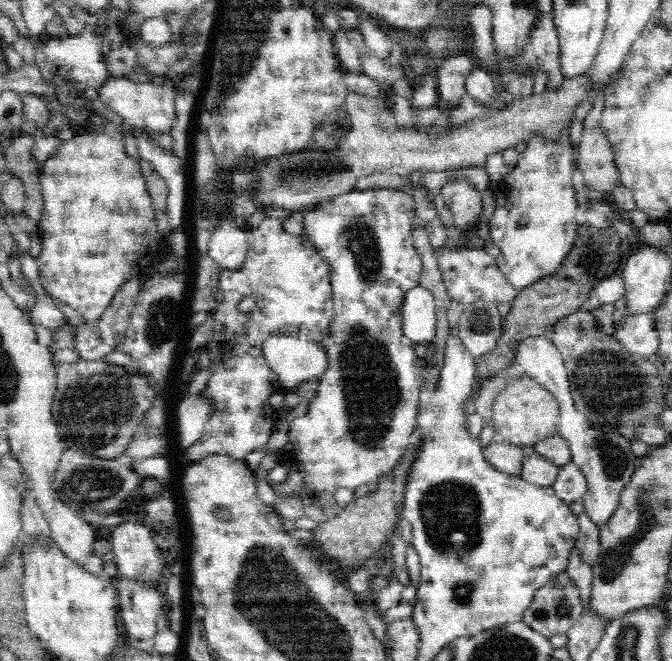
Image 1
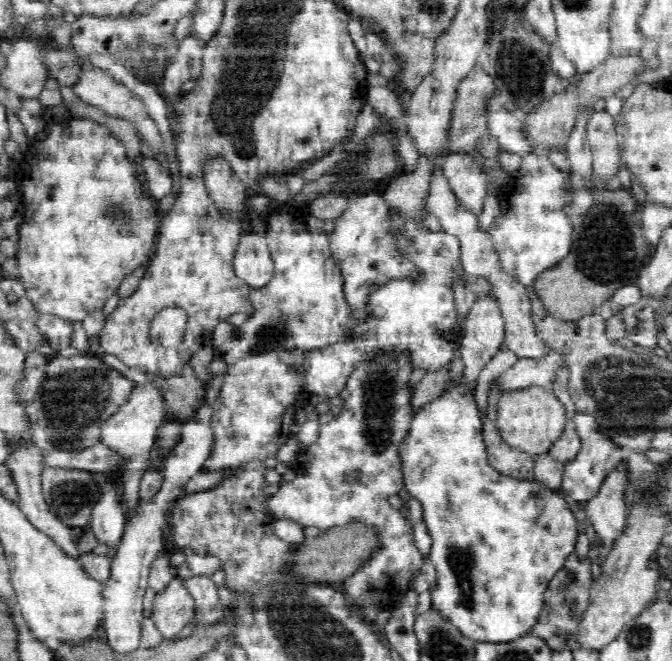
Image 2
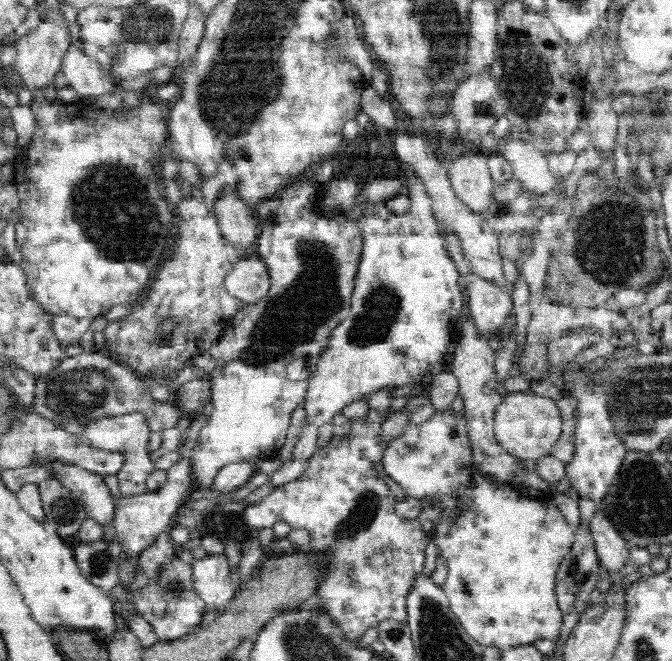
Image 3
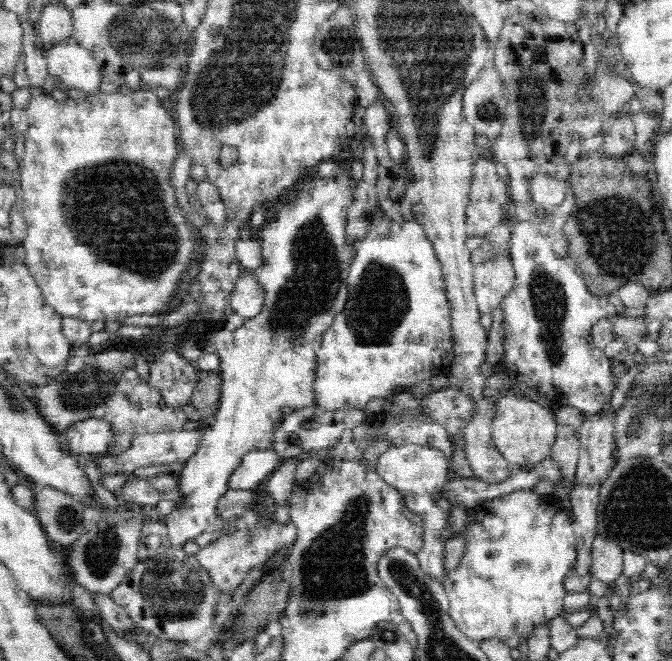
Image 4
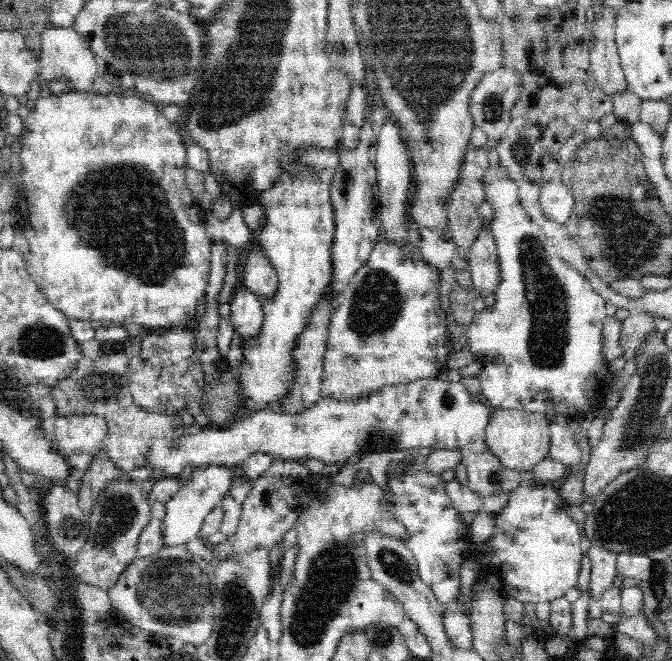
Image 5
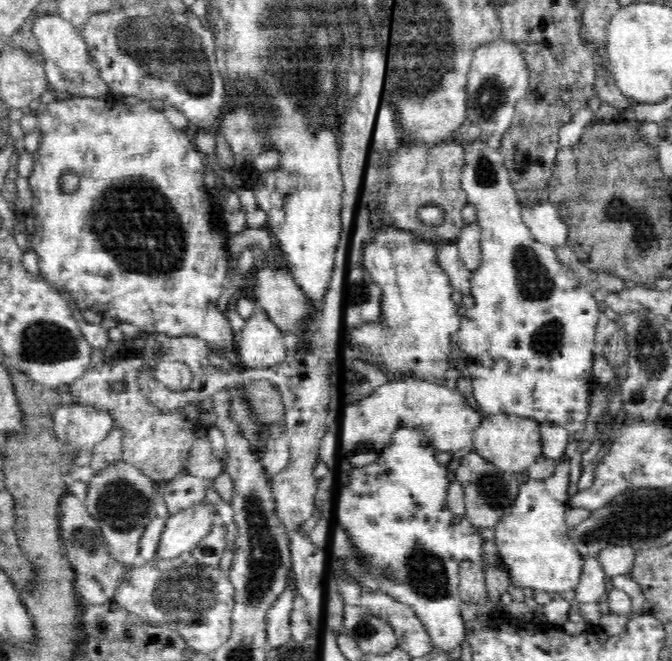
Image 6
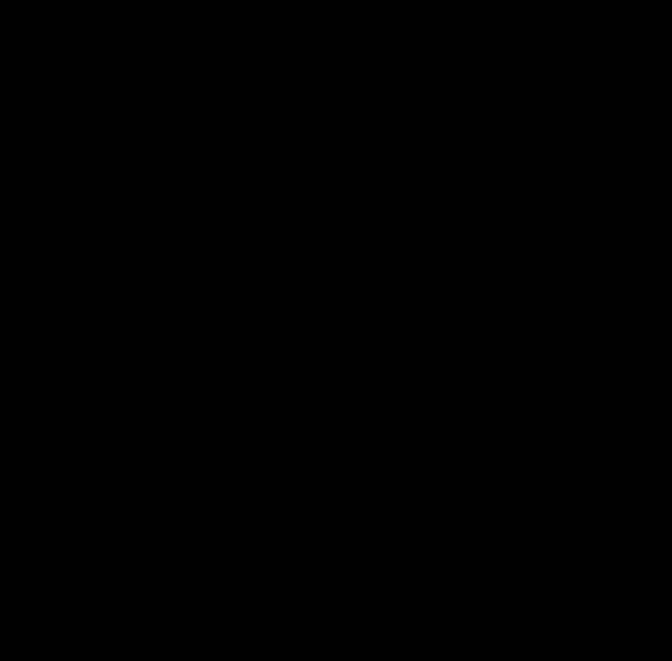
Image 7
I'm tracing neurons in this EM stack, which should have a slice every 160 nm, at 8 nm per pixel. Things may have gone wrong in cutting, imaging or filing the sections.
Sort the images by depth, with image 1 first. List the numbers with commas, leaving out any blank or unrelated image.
1, 2, 3, 4, 5, 6

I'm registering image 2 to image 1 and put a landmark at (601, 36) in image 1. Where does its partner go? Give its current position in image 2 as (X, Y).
(607, 36)

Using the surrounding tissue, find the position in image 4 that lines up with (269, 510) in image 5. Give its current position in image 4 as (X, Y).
(269, 510)

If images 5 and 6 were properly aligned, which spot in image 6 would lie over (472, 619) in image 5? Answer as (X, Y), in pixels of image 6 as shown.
(462, 618)

